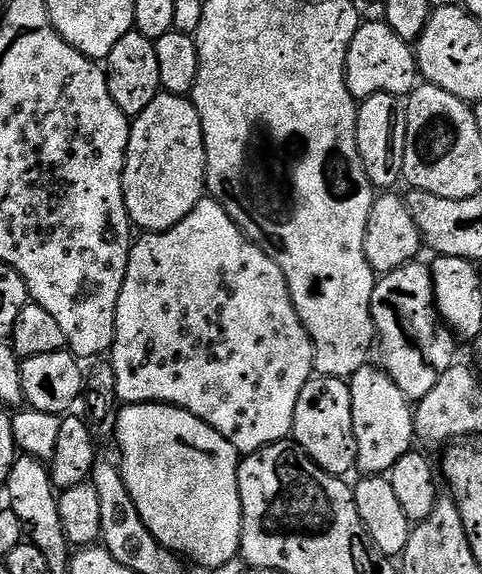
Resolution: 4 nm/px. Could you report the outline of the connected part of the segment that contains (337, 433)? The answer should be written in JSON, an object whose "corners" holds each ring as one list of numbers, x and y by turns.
{"corners":[[313,375,306,387,302,387,302,395,298,395,291,431,296,444,314,464,341,479,357,468,351,390,351,384,345,378]]}

